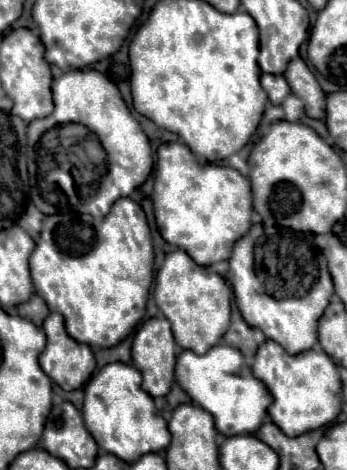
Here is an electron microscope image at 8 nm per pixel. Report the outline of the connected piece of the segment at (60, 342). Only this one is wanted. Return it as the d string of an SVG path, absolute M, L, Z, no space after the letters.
M49 313L45 323L43 323L43 331L47 335L47 347L43 351L43 355L39 355L39 365L41 369L63 389L63 391L73 391L83 387L85 379L89 379L95 371L95 357L89 345L83 343L75 343L75 339L71 339L65 331L63 325L63 315L59 313Z

